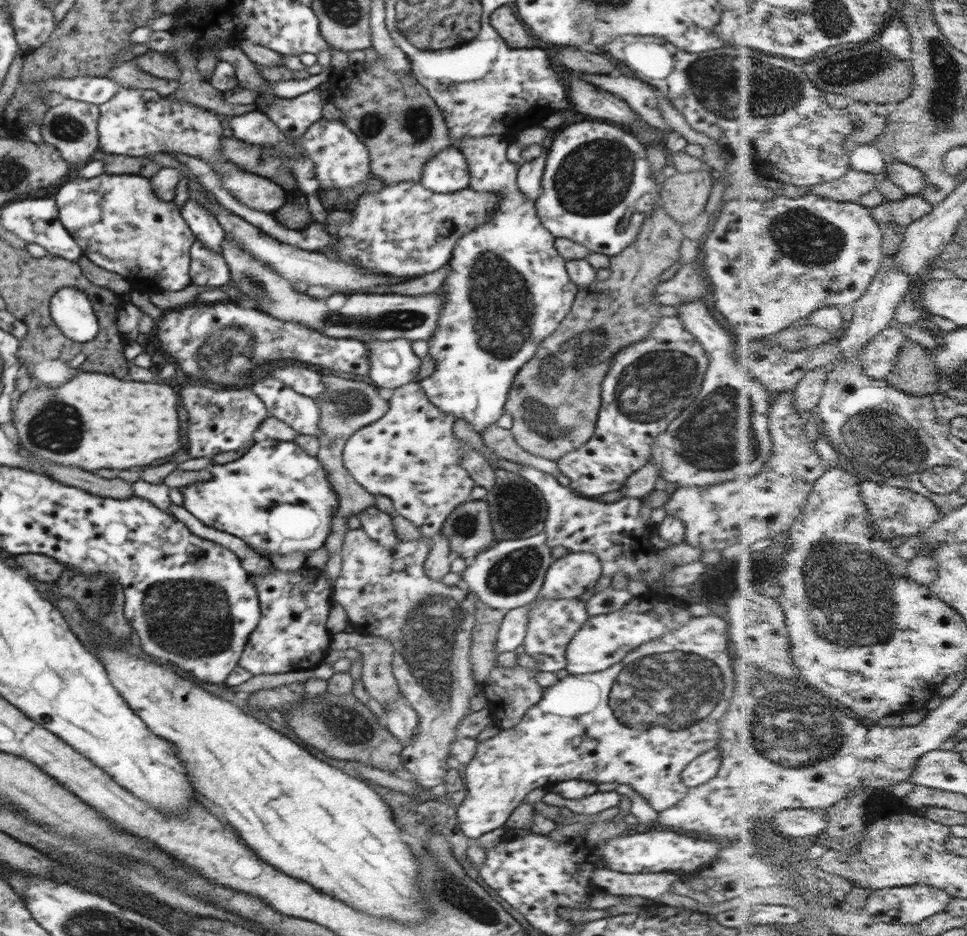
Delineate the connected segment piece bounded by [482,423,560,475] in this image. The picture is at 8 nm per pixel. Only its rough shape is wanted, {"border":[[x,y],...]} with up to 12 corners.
{"border":[[491,424],[482,432],[484,445],[504,458],[551,475],[557,461],[524,451],[510,429]]}

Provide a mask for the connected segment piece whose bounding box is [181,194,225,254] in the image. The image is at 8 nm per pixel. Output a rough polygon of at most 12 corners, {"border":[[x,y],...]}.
{"border":[[193,194],[181,215],[202,245],[223,254],[224,229]]}

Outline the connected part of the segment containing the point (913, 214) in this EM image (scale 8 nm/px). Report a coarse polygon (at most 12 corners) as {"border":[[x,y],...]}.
{"border":[[918,195],[887,201],[871,210],[882,226],[904,228],[932,214]]}

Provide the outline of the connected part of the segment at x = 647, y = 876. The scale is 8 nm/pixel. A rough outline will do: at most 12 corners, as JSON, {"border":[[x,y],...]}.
{"border":[[594,869],[604,893],[652,900],[678,877],[667,872],[624,874]]}

